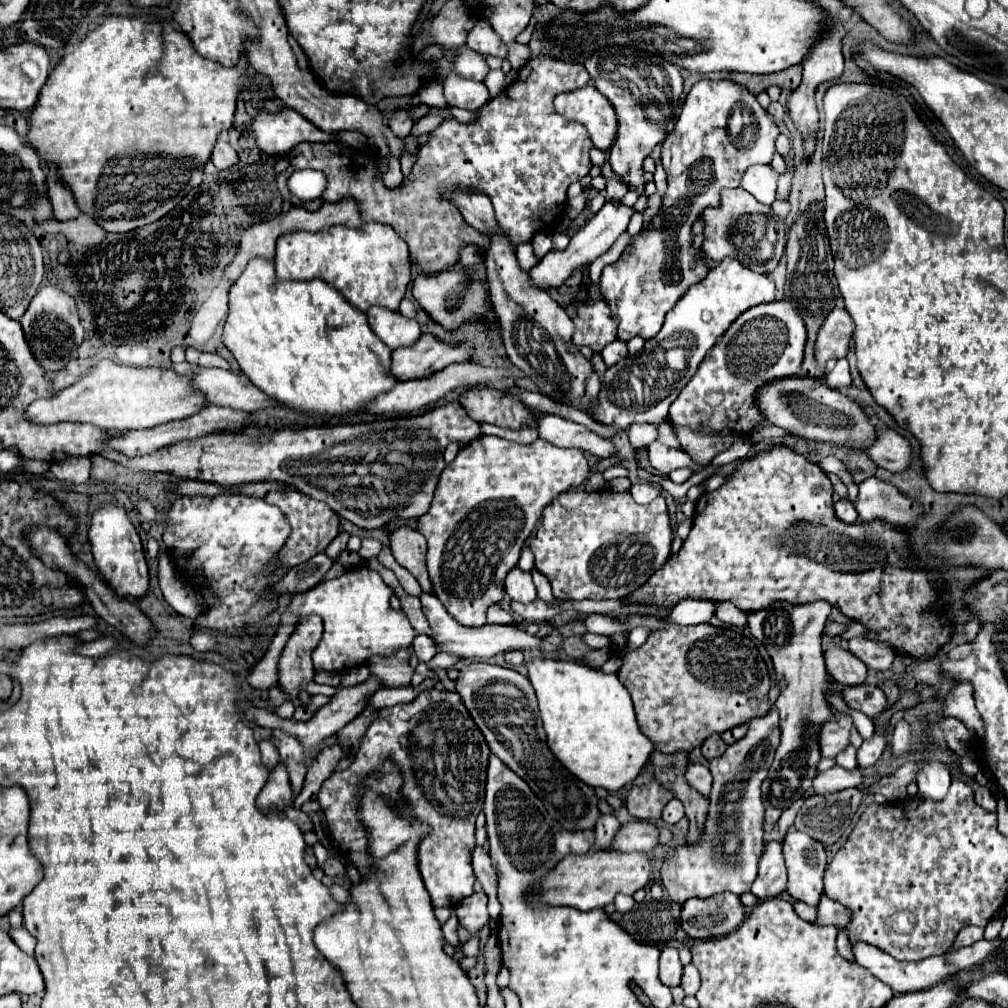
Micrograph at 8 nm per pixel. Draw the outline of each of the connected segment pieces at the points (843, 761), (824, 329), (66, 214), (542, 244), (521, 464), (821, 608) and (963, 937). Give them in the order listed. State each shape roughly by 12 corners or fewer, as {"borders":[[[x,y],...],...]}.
{"borders":[[[852,745],[836,755],[836,763],[848,771],[856,767],[856,749]],[[834,307],[818,331],[818,365],[846,357],[854,321]],[[56,165],[48,167],[46,183],[52,213],[58,221],[76,219],[70,189],[58,181]],[[536,233],[532,239],[536,255],[542,259],[552,249],[552,237]],[[474,439],[418,531],[434,595],[482,627],[578,449]],[[832,605],[748,615],[770,653],[780,745],[762,783],[764,831],[812,787]],[[964,927],[954,945],[972,945],[984,935],[982,927]]]}

